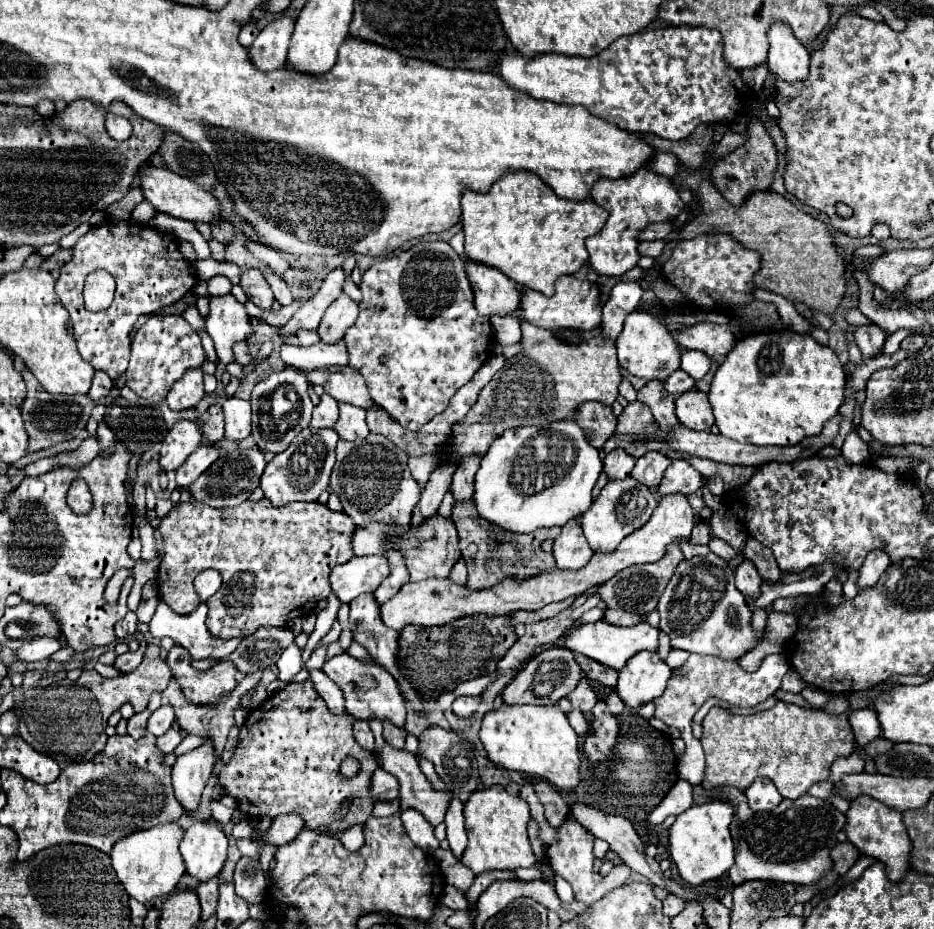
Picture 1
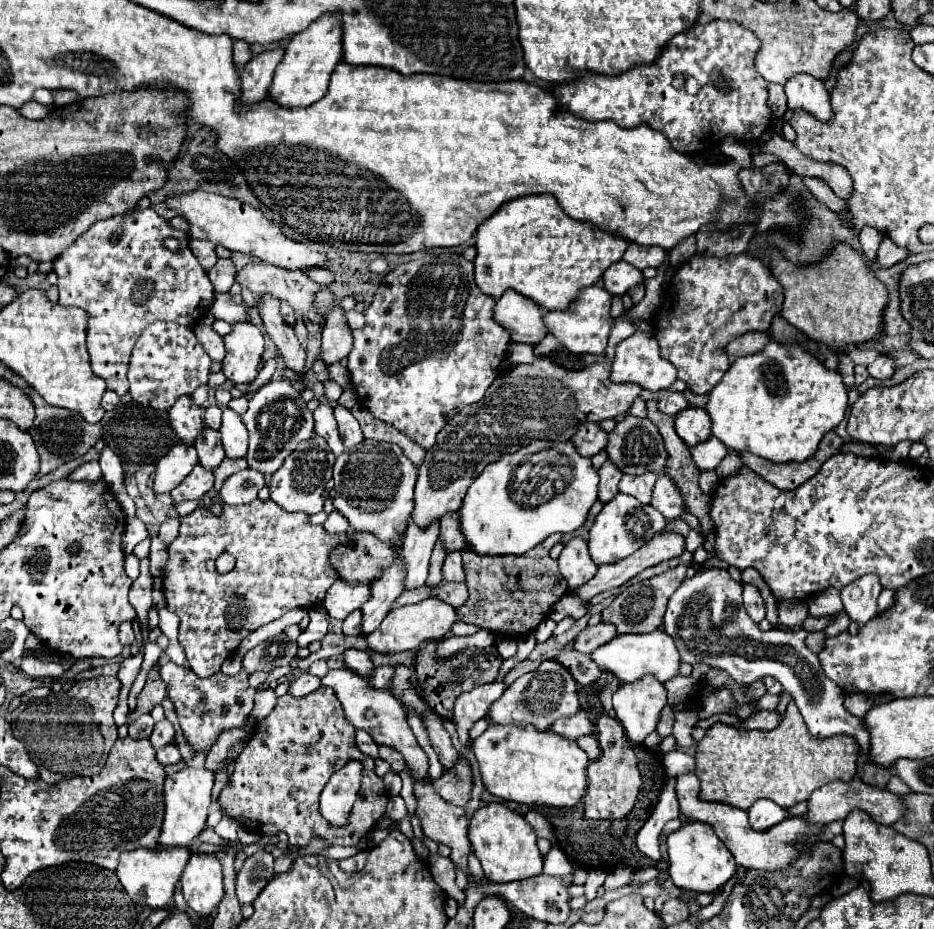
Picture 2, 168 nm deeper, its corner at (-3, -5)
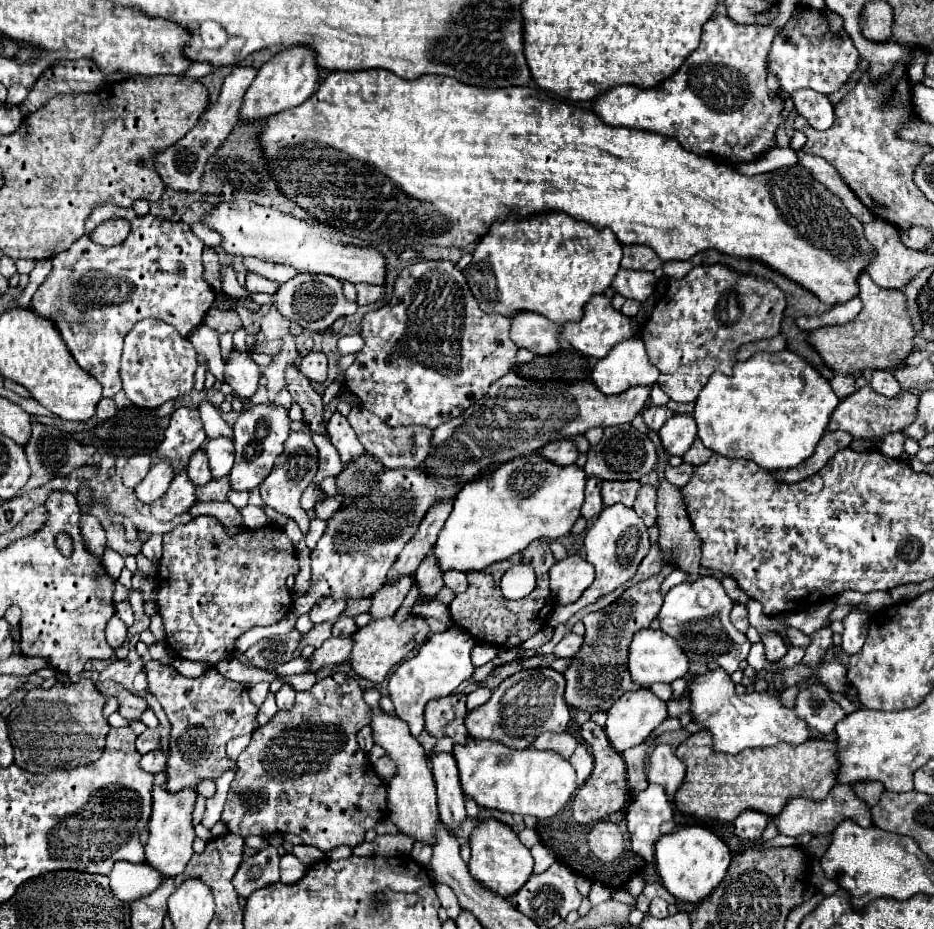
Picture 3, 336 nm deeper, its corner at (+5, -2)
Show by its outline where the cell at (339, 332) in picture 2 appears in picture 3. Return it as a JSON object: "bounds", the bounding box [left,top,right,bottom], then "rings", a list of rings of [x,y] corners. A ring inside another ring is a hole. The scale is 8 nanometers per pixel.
{"bounds":[300,351,326,381],"rings":[[[320,351],[306,353],[302,357],[300,371],[312,381],[324,381],[326,379],[326,355]]]}

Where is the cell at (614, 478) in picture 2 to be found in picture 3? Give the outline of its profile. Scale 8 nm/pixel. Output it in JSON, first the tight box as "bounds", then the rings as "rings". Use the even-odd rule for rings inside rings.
{"bounds":[582,479,604,521],"rings":[[[588,479],[586,483],[586,501],[582,505],[582,517],[586,517],[588,521],[598,517],[604,507],[600,487],[602,487],[602,479]]]}

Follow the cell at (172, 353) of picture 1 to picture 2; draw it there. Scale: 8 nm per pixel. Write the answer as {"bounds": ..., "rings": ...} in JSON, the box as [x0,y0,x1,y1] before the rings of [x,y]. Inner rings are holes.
{"bounds":[128,322,212,410],"rings":[[[154,322],[140,334],[128,368],[132,398],[156,410],[170,410],[180,396],[192,394],[198,386],[208,382],[212,360],[200,346],[194,332],[174,322]]]}

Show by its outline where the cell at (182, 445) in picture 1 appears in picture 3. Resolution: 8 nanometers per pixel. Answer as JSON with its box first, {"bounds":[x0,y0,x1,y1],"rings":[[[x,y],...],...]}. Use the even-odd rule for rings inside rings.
{"bounds":[134,459,176,503],"rings":[[[166,459],[152,463],[148,475],[134,489],[136,497],[142,503],[154,503],[158,497],[162,497],[166,493],[174,475],[176,475],[176,471],[174,471],[174,467],[170,467],[170,463],[166,463]]]}

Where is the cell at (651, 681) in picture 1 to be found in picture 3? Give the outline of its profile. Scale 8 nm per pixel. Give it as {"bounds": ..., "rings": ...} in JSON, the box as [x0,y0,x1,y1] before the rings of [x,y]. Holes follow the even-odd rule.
{"bounds":[608,689,666,753],"rings":[[[650,689],[628,691],[608,711],[608,739],[622,753],[640,745],[666,719],[666,703]]]}

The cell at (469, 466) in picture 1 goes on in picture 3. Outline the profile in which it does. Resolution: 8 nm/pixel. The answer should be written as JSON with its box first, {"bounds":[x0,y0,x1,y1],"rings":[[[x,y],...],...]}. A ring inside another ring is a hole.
{"bounds":[414,547,444,597],"rings":[[[434,547],[430,549],[430,555],[426,555],[426,559],[422,559],[422,563],[418,565],[418,571],[416,571],[414,579],[420,585],[418,597],[422,597],[422,595],[434,597],[444,587],[442,571],[438,571],[438,567],[434,563]]]}

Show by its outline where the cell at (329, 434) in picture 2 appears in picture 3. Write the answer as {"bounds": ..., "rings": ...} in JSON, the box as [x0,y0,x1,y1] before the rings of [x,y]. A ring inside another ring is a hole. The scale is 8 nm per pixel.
{"bounds":[310,431,342,483],"rings":[[[310,431],[310,435],[318,447],[318,475],[314,477],[314,483],[320,483],[324,477],[334,477],[342,469],[342,461],[338,459],[338,451],[334,451],[328,435],[318,435],[316,431]]]}

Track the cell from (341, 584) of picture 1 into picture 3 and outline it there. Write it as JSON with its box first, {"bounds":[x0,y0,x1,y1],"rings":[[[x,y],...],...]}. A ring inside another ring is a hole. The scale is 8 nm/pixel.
{"bounds":[308,599,346,623],"rings":[[[320,599],[308,615],[310,615],[312,623],[324,623],[324,621],[340,617],[344,609],[346,609],[344,599]]]}

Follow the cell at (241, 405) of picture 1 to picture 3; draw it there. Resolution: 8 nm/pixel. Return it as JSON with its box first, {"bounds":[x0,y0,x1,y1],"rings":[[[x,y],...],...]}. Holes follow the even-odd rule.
{"bounds":[206,437,234,477],"rings":[[[216,437],[210,439],[206,445],[206,455],[210,461],[210,471],[212,477],[224,477],[230,473],[232,463],[234,463],[234,441],[230,437]]]}

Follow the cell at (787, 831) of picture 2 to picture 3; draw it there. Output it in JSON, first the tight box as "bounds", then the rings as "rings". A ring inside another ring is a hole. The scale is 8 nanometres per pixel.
{"bounds":[648,745,684,801],"rings":[[[656,745],[650,755],[648,783],[658,783],[666,789],[668,799],[672,801],[676,791],[684,781],[684,763],[674,755],[670,745]]]}

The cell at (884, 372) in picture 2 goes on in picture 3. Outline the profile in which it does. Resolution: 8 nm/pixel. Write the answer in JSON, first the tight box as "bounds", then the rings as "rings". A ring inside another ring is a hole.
{"bounds":[870,371,900,397],"rings":[[[872,371],[870,375],[870,387],[886,397],[894,397],[900,391],[900,383],[894,379],[892,371]]]}

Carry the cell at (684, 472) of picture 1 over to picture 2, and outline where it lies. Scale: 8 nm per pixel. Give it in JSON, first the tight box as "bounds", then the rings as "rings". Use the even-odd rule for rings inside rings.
{"bounds":[650,474,686,522],"rings":[[[660,474],[660,478],[656,480],[650,506],[654,506],[668,522],[686,512],[686,508],[682,506],[682,496],[678,494],[674,482],[666,474]]]}

